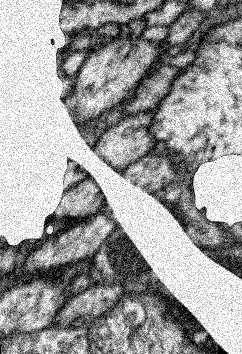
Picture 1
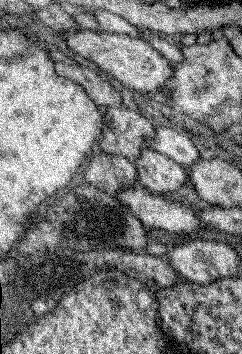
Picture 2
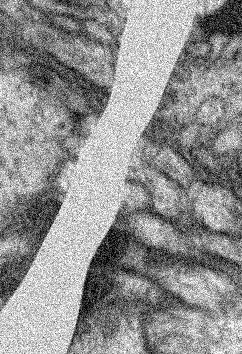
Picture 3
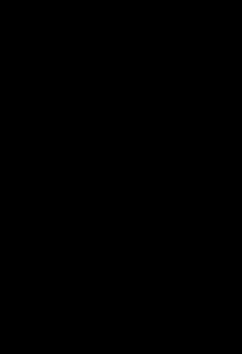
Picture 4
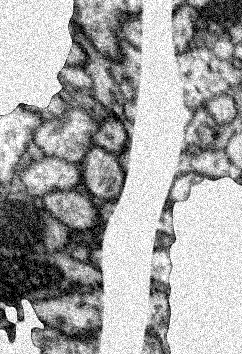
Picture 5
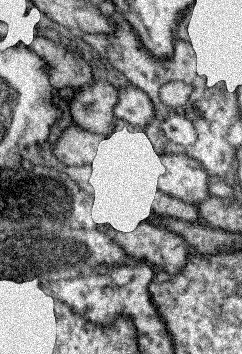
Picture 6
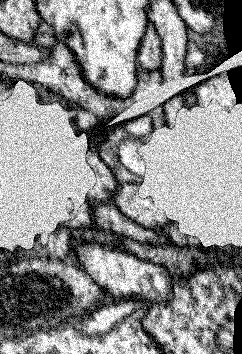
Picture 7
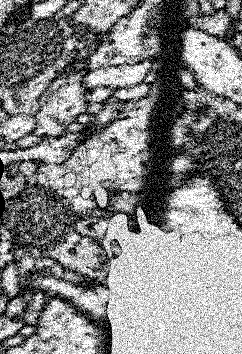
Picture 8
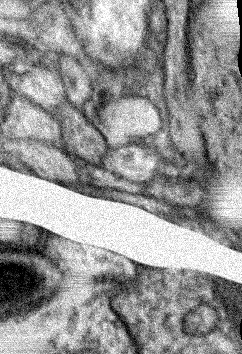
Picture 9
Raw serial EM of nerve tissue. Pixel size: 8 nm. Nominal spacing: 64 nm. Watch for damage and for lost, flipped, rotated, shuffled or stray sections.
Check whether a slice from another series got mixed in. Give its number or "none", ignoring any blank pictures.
8

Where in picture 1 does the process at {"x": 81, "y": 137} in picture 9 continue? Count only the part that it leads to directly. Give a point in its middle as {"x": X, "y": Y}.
{"x": 77, "y": 204}

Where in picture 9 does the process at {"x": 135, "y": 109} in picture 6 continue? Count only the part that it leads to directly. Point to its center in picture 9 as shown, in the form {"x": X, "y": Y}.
{"x": 78, "y": 89}

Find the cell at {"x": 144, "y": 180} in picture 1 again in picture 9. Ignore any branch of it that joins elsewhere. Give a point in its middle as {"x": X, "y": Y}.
{"x": 28, "y": 120}

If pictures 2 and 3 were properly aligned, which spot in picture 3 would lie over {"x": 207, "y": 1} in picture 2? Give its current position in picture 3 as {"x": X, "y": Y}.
{"x": 223, "y": 29}

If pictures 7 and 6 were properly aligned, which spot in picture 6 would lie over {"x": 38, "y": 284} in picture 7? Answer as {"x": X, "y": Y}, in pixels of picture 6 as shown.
{"x": 55, "y": 244}

